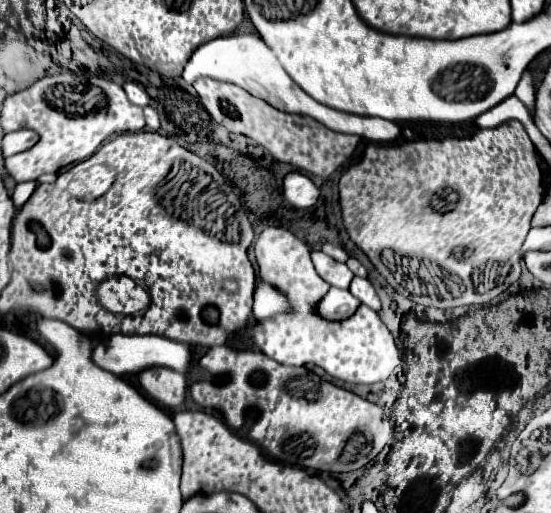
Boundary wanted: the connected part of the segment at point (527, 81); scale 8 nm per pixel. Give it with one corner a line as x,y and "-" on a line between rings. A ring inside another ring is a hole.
525,72
517,90
515,90
515,96
527,106
529,114
535,116
535,88
533,88
533,80
531,80
531,74

